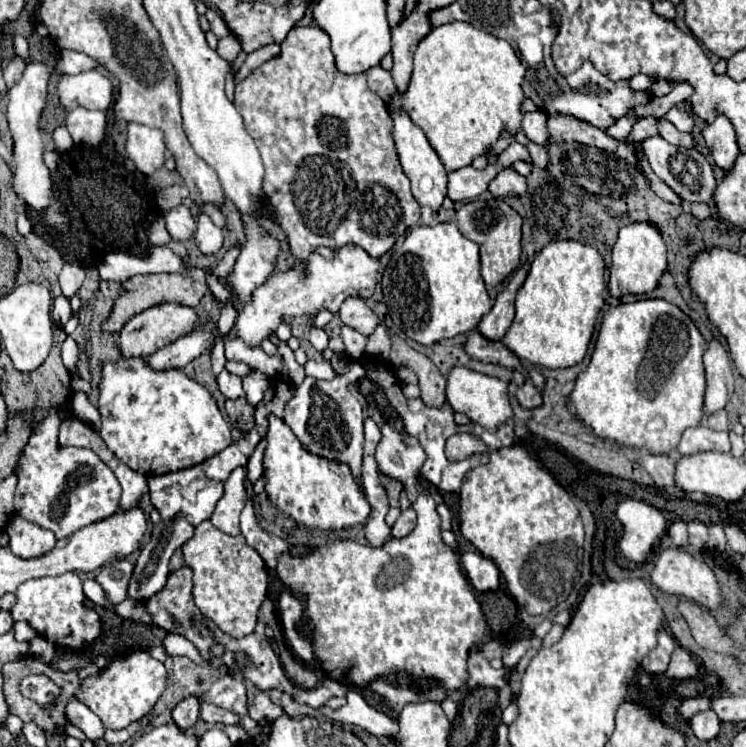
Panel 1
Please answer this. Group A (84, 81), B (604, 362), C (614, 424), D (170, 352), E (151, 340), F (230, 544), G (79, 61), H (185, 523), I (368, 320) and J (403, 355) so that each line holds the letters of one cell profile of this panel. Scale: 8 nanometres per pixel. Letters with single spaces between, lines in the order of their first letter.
A
B C
D
E
F
G
H
I
J

